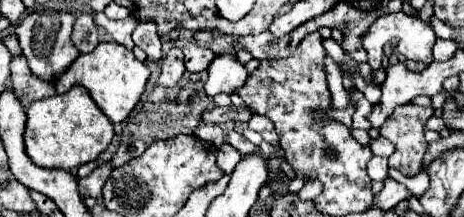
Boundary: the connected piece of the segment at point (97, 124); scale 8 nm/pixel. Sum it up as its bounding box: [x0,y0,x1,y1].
[24,85,114,169]

